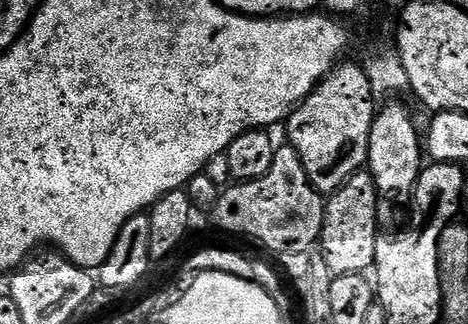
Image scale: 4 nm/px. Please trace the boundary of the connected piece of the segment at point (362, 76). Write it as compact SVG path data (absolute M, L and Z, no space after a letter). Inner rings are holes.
M346 62L336 65L311 95L296 105L285 122L286 141L295 149L297 156L301 156L301 164L305 164L309 180L324 196L337 192L349 176L366 167L369 132L377 113L377 99L371 91L366 69Z

